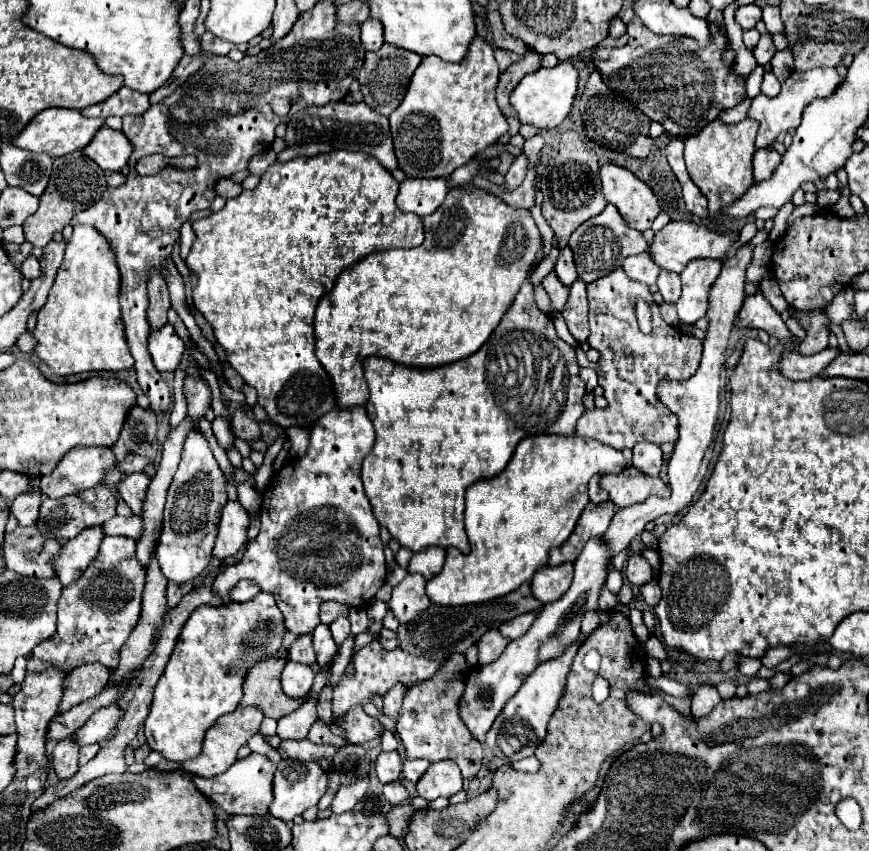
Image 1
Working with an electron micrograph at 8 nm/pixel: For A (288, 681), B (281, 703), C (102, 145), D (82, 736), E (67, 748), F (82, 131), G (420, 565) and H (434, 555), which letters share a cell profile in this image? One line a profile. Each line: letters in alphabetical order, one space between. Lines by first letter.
A
B
C
D
E
F
G H

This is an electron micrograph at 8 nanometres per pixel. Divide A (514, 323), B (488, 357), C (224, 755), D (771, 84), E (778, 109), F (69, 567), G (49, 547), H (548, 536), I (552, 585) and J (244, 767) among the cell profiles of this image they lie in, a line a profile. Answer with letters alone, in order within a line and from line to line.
A B
C
D
E
F
G
H
I
J

